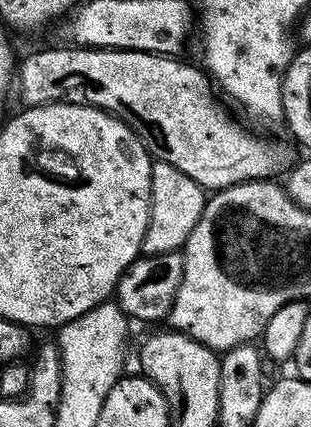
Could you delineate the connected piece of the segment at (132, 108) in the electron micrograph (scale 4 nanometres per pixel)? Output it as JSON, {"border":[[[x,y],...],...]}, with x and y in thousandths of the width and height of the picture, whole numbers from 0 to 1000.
{"border":[[[225,115],[125,117],[93,129],[64,155],[58,148],[55,201],[61,192],[61,230],[77,251],[141,248],[161,239],[244,239],[344,258],[392,276],[508,377],[582,393],[595,412],[633,422],[633,431],[666,450],[720,445],[778,426],[871,422],[897,412],[884,407],[907,410],[939,386],[942,368],[916,335],[830,323],[775,288],[743,279],[740,262],[691,232],[695,213],[675,180],[637,152],[572,145],[579,138],[563,131],[437,117]]]}

